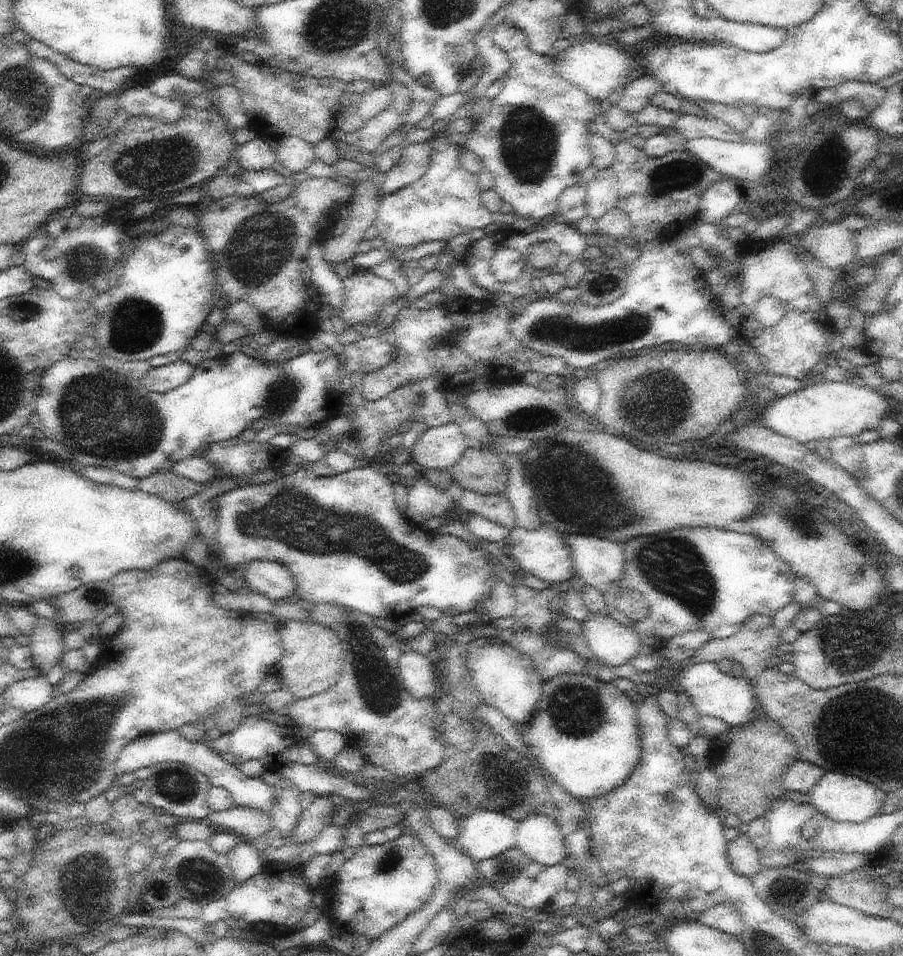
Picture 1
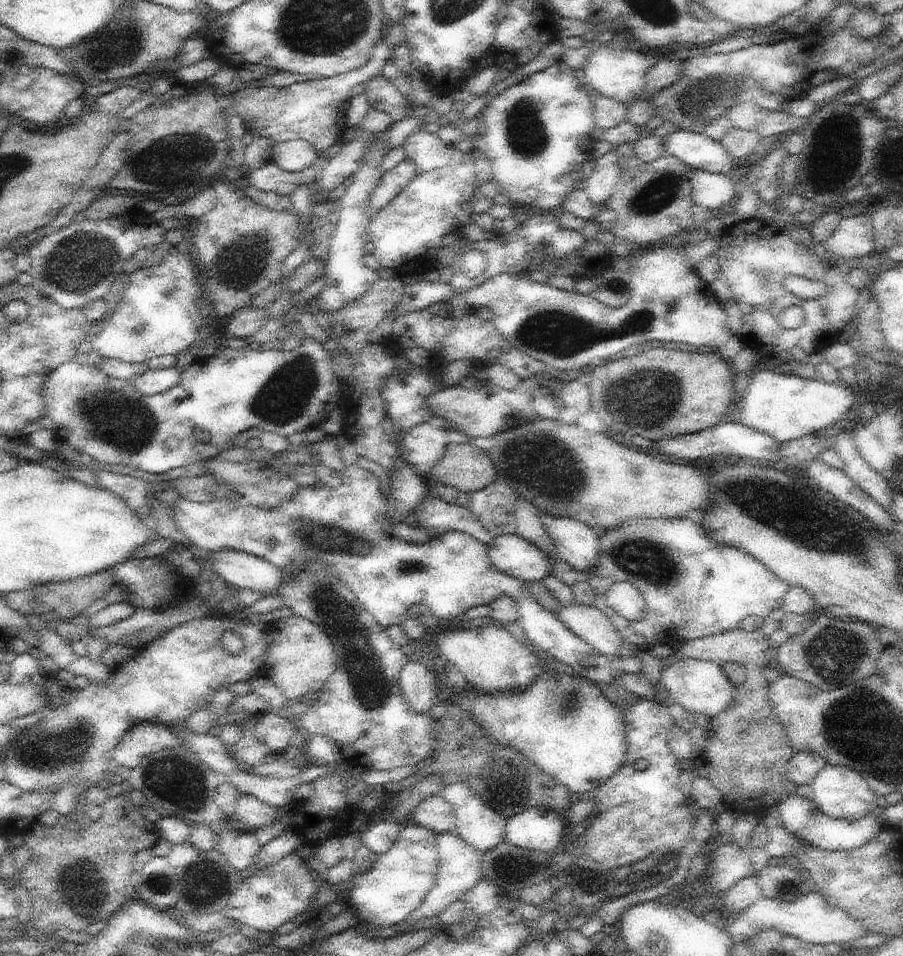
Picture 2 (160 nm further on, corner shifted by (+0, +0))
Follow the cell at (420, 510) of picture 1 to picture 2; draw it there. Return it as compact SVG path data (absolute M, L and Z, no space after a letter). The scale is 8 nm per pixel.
M406 465L398 472L390 472L390 511L393 523L403 523L418 508L422 498L428 496L429 482L412 466Z

